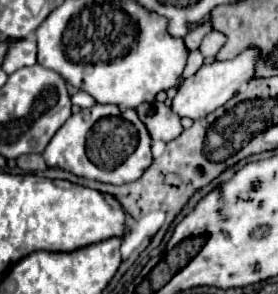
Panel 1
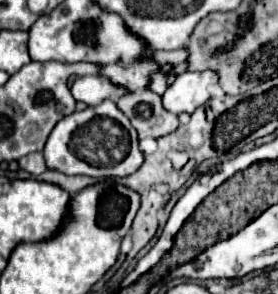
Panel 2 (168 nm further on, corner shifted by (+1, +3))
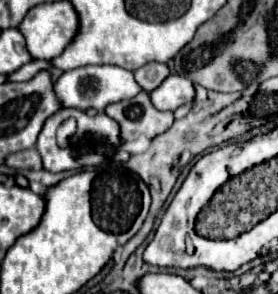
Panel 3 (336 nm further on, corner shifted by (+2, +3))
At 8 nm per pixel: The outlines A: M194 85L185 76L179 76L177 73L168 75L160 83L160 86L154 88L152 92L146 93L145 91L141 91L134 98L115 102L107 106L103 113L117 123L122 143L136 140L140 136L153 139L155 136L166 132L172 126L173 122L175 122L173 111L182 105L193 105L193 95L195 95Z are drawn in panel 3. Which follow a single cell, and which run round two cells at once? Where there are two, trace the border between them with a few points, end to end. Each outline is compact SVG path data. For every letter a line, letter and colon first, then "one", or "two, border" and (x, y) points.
A: two, border (149, 93), (148, 100), (158, 109), (172, 111)

